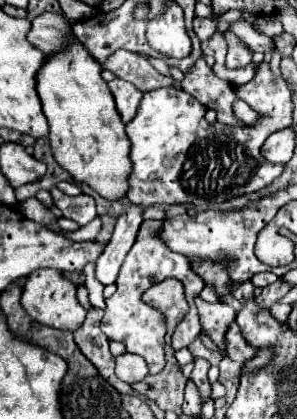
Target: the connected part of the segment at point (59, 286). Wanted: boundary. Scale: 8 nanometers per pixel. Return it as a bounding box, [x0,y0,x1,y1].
[22,269,86,331]

